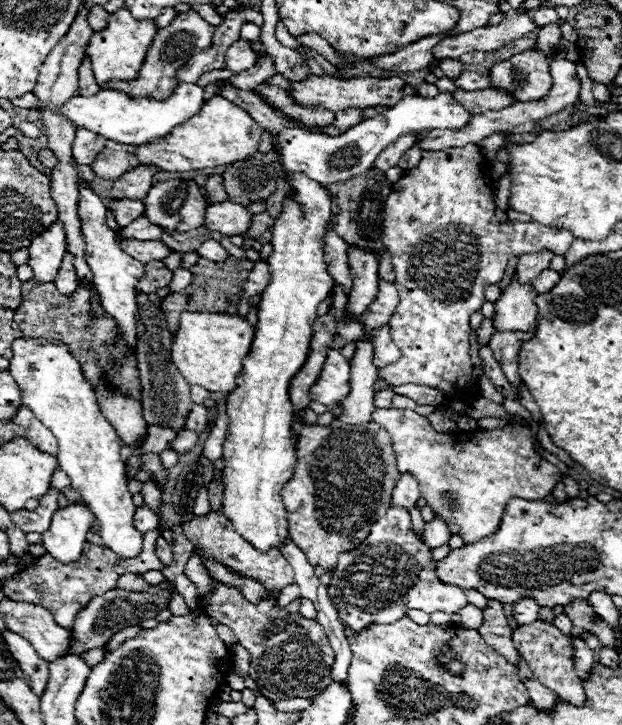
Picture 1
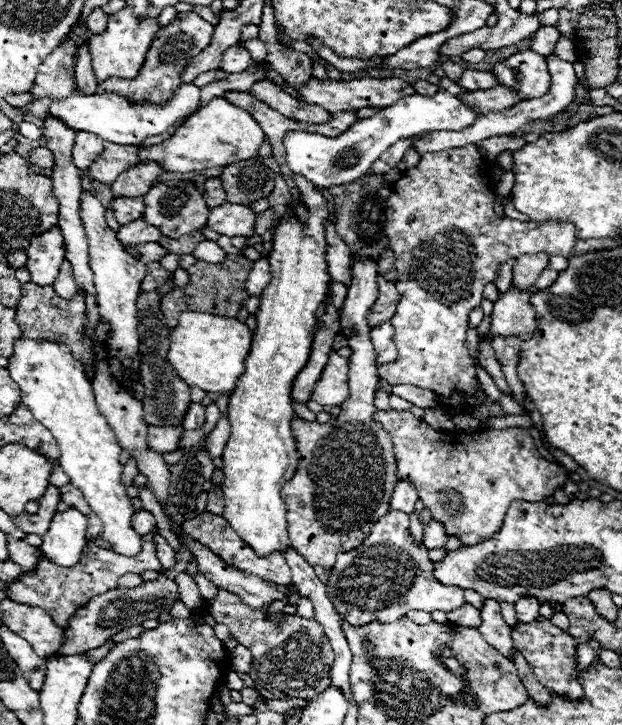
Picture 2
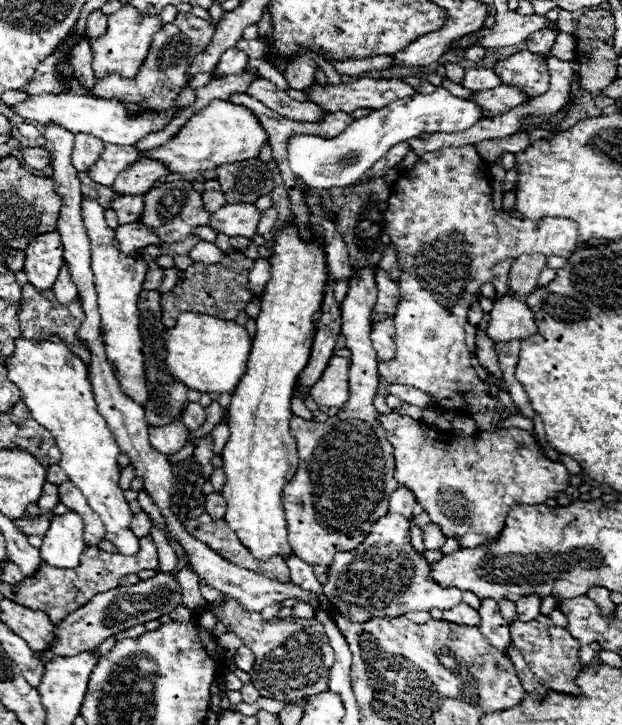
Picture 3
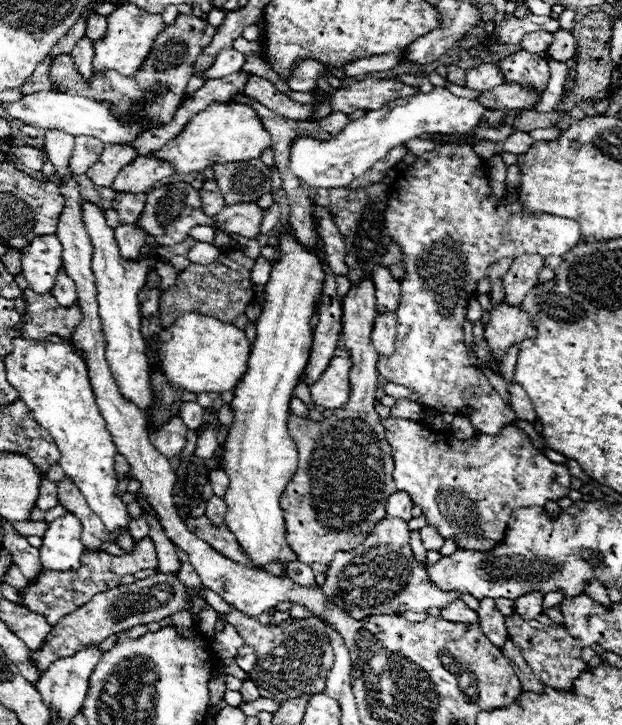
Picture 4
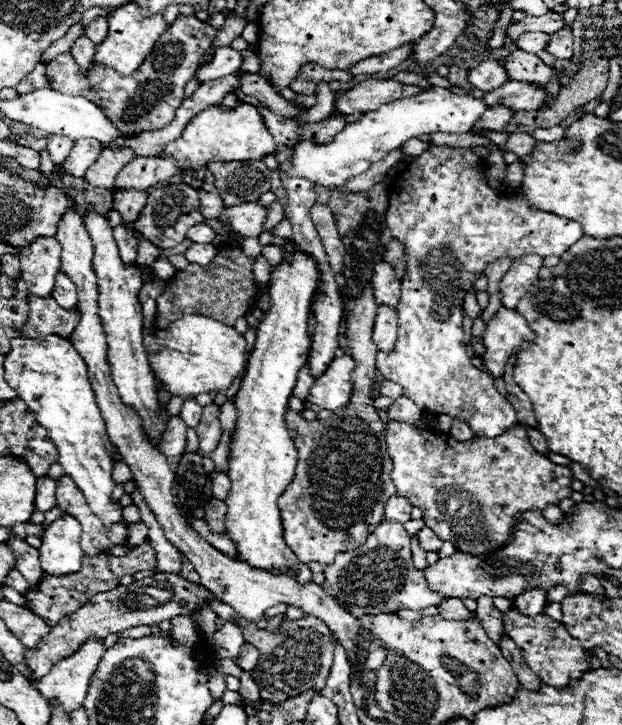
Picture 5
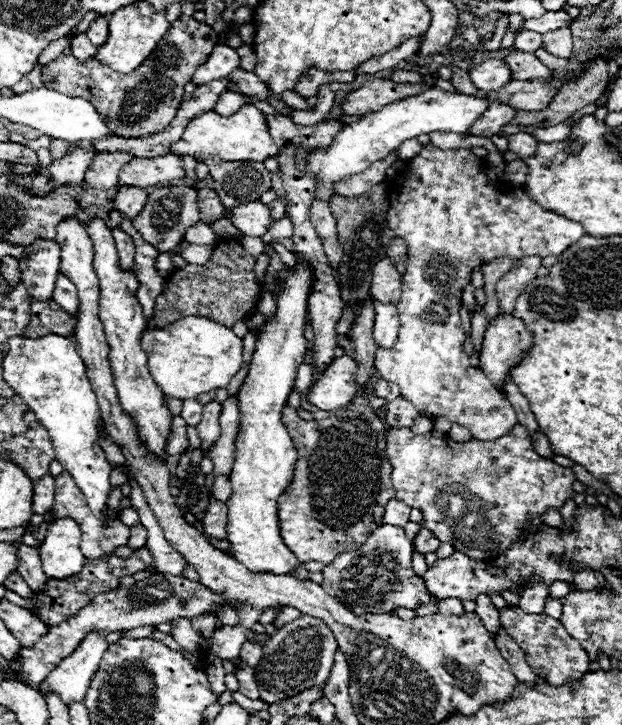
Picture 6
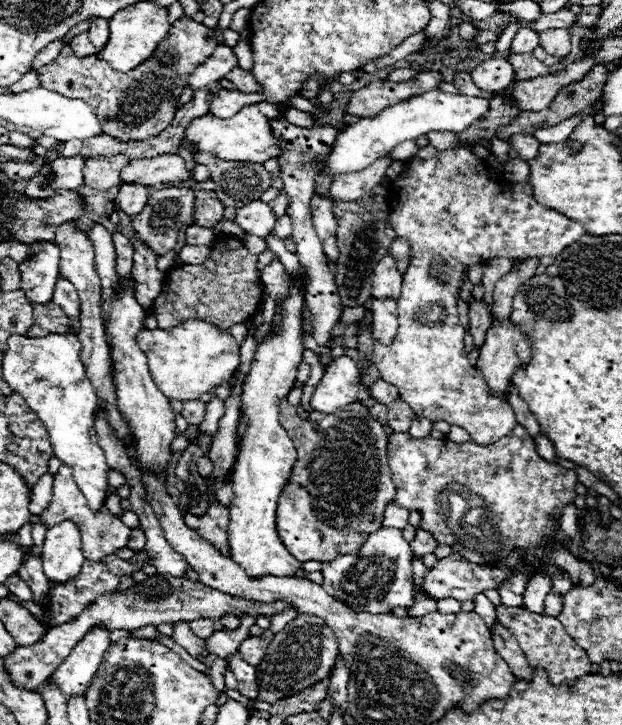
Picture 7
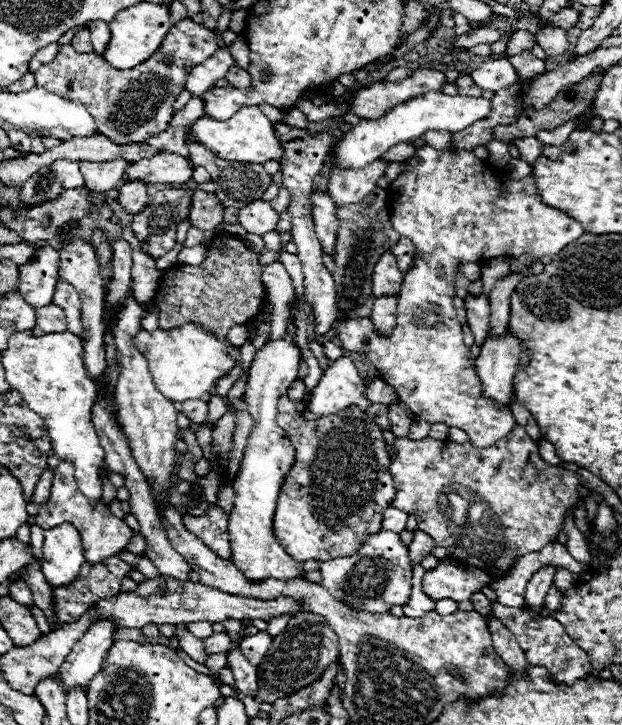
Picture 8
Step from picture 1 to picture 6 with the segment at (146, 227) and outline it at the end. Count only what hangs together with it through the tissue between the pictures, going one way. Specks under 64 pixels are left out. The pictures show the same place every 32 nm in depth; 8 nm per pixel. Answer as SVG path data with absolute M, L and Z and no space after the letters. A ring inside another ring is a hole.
M114 228L114 242L116 242L116 250L118 250L118 258L120 258L120 270L130 270L134 264L134 244L132 238L122 232L120 228Z

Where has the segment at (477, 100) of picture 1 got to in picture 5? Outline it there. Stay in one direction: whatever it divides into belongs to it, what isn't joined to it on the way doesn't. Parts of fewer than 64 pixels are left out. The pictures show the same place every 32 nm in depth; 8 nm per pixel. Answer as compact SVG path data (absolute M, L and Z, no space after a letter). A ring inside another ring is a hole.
M506 82L506 86L500 86L498 90L484 94L482 100L488 106L502 104L512 110L540 110L546 96L548 96L546 86L524 84L524 82Z

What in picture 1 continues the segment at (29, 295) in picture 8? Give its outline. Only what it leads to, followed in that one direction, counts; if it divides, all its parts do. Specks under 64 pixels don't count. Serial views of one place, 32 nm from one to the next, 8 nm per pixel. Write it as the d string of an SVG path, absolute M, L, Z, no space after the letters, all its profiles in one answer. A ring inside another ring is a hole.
M52 224L40 238L32 240L32 246L28 246L28 264L34 272L36 282L54 282L62 258L66 254L66 234L60 224Z

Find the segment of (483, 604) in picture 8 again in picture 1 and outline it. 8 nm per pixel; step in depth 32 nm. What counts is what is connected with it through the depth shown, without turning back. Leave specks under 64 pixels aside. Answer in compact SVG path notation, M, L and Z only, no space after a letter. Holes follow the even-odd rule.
M488 600L488 606L482 610L484 622L480 626L482 638L498 650L510 664L518 664L518 650L512 644L512 626L508 626L504 614L502 614L502 604L498 600Z

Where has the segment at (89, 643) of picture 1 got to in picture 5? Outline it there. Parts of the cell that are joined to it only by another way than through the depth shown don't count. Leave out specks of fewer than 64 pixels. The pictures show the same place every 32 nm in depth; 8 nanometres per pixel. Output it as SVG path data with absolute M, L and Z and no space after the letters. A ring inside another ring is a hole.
M156 572L154 576L138 580L130 586L118 586L116 590L96 594L78 612L66 616L60 624L52 626L50 634L44 636L36 648L28 648L24 652L26 666L32 672L30 682L36 684L40 678L44 678L56 662L74 654L88 636L106 638L112 632L122 632L122 630L136 628L136 626L160 624L164 620L172 620L174 616L182 616L182 614L192 616L204 610L206 606L210 606L210 598L212 598L212 592L208 592L208 588L200 584L190 584L188 580L176 574L162 574L162 572Z

